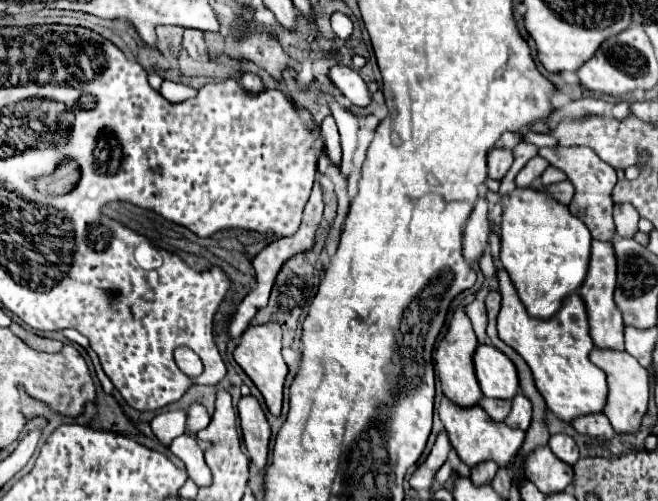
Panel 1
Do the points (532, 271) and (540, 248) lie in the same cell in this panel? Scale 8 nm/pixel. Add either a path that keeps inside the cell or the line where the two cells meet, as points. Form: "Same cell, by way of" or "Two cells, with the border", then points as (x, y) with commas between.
Same cell, by way of (539, 260)

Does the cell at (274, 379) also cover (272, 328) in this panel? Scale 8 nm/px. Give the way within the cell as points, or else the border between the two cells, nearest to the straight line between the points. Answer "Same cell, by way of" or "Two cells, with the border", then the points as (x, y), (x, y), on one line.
Same cell, by way of (274, 354)

